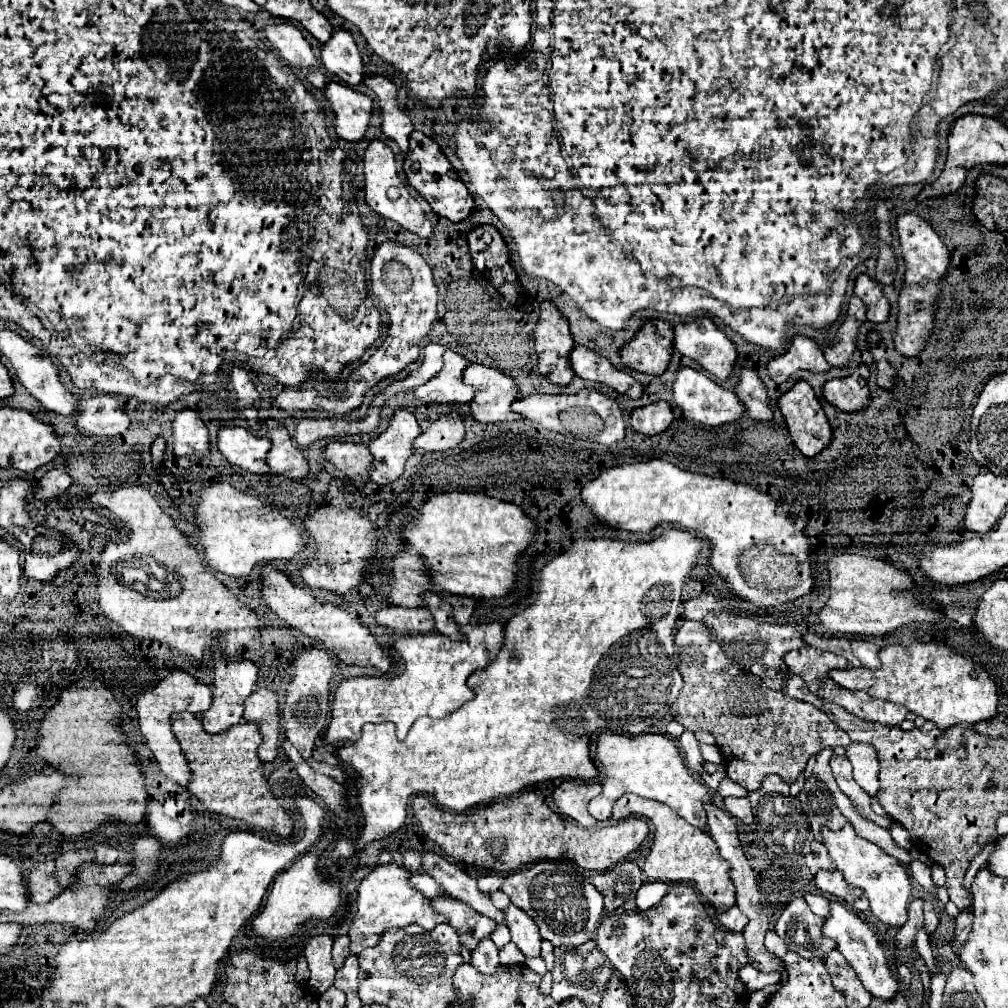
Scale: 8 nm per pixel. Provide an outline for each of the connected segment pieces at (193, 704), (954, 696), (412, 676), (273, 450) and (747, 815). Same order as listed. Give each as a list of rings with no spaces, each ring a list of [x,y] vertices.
[[[172,670],[166,678],[162,678],[154,688],[150,688],[148,692],[144,692],[140,698],[138,698],[138,704],[136,704],[136,710],[138,710],[138,722],[140,722],[140,730],[156,758],[156,762],[160,764],[162,772],[174,780],[176,784],[180,786],[186,786],[186,782],[190,780],[190,768],[188,768],[188,762],[180,750],[180,746],[176,744],[176,738],[172,734],[172,728],[170,728],[170,714],[174,712],[204,712],[208,710],[212,702],[212,692],[206,684],[198,684],[194,682],[192,676],[188,676],[186,672],[182,670]]]
[[[912,642],[908,646],[888,644],[880,650],[882,666],[878,670],[868,670],[864,666],[830,670],[830,678],[848,690],[866,690],[886,702],[900,704],[934,722],[938,728],[948,728],[954,724],[976,724],[990,720],[996,714],[998,694],[994,682],[988,678],[980,664],[954,654],[946,646],[932,642]]]
[[[494,620],[494,622],[482,622],[482,624],[466,624],[460,626],[464,632],[464,640],[460,642],[452,641],[448,636],[442,634],[418,634],[418,636],[400,636],[394,642],[396,654],[402,658],[402,674],[396,678],[379,677],[353,677],[342,680],[338,690],[334,692],[332,700],[332,722],[324,734],[324,742],[340,742],[349,740],[355,742],[360,738],[362,726],[366,722],[394,722],[396,724],[396,735],[399,740],[404,740],[410,726],[418,716],[430,716],[430,718],[444,718],[452,712],[456,712],[462,704],[472,700],[472,690],[466,686],[466,680],[472,672],[482,670],[488,664],[486,650],[492,652],[492,656],[502,648],[504,642],[504,620]]]
[[[268,422],[268,440],[270,440],[270,450],[266,464],[270,466],[272,472],[286,476],[286,478],[304,478],[308,474],[308,464],[306,458],[300,454],[298,448],[294,448],[290,434],[286,428],[272,428]]]
[[[726,798],[724,804],[726,804],[726,810],[728,810],[734,818],[742,820],[744,824],[752,824],[754,816],[752,816],[752,810],[750,810],[748,798]]]

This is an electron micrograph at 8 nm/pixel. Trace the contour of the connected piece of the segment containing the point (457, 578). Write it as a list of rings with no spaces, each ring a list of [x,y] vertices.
[[[440,492],[418,506],[418,516],[402,528],[402,538],[424,556],[434,592],[498,598],[514,588],[514,562],[534,532],[536,524],[510,502],[480,492]]]

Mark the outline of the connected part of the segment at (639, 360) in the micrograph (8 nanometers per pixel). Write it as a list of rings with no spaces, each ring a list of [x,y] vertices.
[[[646,320],[618,354],[632,370],[662,374],[672,358],[672,324],[664,320]]]

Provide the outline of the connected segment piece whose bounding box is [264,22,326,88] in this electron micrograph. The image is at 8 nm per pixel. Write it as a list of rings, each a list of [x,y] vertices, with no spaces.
[[[288,22],[270,24],[264,28],[264,36],[292,68],[298,68],[304,74],[304,78],[312,86],[322,88],[326,84],[318,58],[314,56],[308,40],[294,24],[288,24]]]

